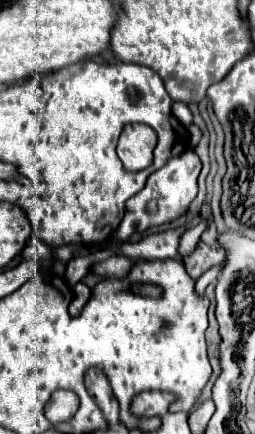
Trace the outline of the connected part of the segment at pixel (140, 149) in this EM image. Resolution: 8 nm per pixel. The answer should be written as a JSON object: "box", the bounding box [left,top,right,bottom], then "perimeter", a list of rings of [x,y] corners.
{"box":[118,125,156,171],"perimeter":[[[126,125],[118,141],[118,157],[128,171],[146,169],[152,163],[156,133],[148,125]]]}

